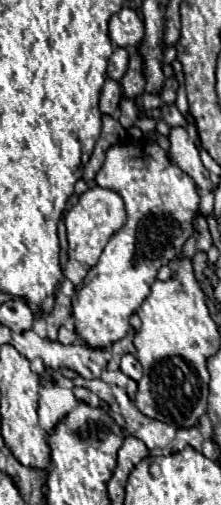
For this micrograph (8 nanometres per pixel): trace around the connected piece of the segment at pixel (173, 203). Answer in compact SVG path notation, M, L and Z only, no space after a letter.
M152 141L110 147L106 151L106 161L96 175L96 183L120 193L128 221L112 235L100 261L88 269L72 307L76 333L92 349L110 347L128 335L130 315L148 297L158 269L174 261L186 239L196 233L194 219L200 203L194 179L172 165L164 149Z

